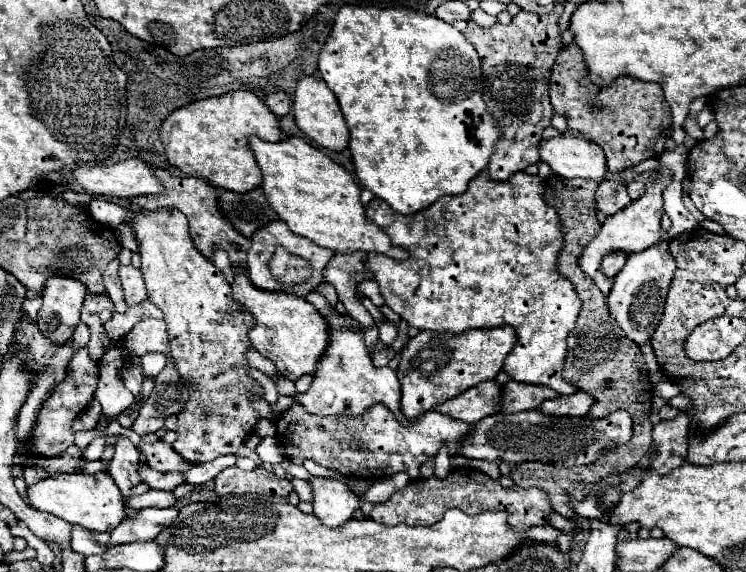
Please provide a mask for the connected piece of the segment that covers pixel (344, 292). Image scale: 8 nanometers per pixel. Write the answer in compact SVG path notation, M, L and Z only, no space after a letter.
M364 252L336 254L332 258L332 262L328 264L328 268L324 270L324 280L336 288L338 298L342 300L342 304L346 306L346 310L352 318L356 318L364 326L374 326L374 320L370 318L368 310L362 304L358 304L358 300L354 298L356 286L362 280L374 278L372 270L368 270L364 266L364 262L366 262Z

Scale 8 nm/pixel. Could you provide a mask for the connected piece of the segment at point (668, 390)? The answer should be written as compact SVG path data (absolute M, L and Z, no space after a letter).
M660 382L654 390L656 390L658 396L662 396L662 398L666 398L666 400L680 394L680 388L676 388L676 384L672 384L672 382Z

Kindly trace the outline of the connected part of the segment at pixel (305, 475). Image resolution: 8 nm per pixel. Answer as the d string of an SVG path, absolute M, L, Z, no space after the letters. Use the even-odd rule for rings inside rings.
M288 458L281 462L281 466L286 471L286 473L291 474L294 478L307 480L311 476L303 465L294 464L288 460Z

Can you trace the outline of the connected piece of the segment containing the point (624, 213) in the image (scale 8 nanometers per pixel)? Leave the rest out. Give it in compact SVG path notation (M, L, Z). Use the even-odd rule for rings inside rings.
M658 166L648 182L646 182L646 192L642 198L634 200L632 204L628 204L624 210L616 212L614 216L606 218L606 222L602 224L602 230L600 234L584 248L584 254L580 258L580 268L596 282L596 286L602 290L604 296L608 296L608 292L612 290L612 284L614 280L612 278L606 278L602 274L602 268L600 268L600 260L606 252L624 251L627 254L640 252L644 248L650 248L654 246L660 238L662 238L662 226L660 226L660 218L664 216L664 200L662 200L662 192L664 188L672 182L672 170L666 168L666 166Z

